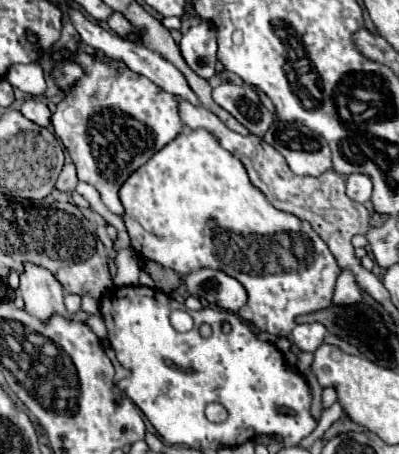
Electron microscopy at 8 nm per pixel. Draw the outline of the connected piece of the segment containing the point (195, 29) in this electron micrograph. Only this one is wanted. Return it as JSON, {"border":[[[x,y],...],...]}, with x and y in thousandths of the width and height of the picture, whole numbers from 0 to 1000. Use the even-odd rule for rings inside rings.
{"border":[[[499,46],[494,55],[474,59],[454,81],[454,117],[469,134],[469,143],[509,174],[524,174],[539,165],[539,139],[544,139],[544,81],[539,64],[519,46]]]}

